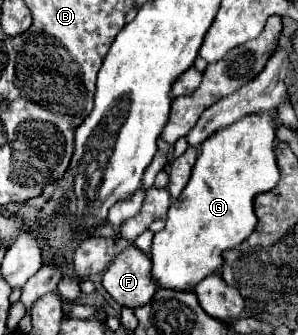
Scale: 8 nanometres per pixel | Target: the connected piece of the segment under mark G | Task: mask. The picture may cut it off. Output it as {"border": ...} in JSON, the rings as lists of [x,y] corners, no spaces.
{"border":[[[276,110],[272,112],[252,112],[230,128],[216,130],[208,140],[200,144],[200,154],[196,158],[196,166],[192,168],[192,176],[178,196],[170,204],[166,214],[166,226],[154,234],[152,242],[152,276],[158,286],[170,290],[190,290],[202,278],[212,274],[222,266],[222,252],[238,246],[246,240],[256,228],[254,214],[254,198],[262,192],[270,192],[278,180],[280,170],[276,166],[274,156],[274,138],[276,138]]]}

